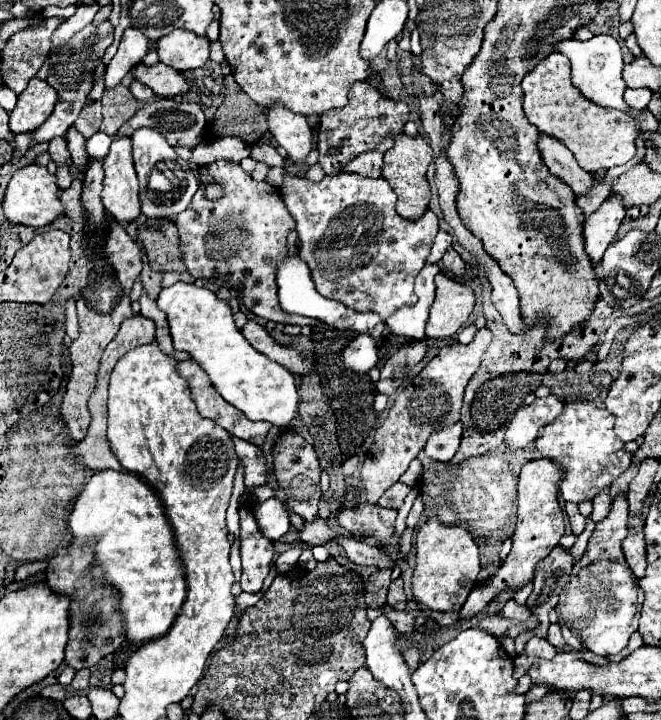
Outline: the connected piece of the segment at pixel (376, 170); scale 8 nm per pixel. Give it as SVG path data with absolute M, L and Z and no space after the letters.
M368 153L368 155L358 155L356 159L352 159L352 163L344 171L378 179L382 175L382 165L384 165L382 153Z

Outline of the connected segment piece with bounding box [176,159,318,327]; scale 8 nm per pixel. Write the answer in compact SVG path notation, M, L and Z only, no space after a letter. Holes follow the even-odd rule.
M220 159L204 167L200 189L188 209L176 217L180 231L180 251L184 265L192 277L220 279L232 287L240 287L242 303L248 311L274 323L316 327L318 321L282 311L278 303L276 269L288 255L288 233L296 229L296 221L284 207L276 187L266 181L254 181L240 165ZM216 181L224 187L224 197L210 201L204 195L204 183Z

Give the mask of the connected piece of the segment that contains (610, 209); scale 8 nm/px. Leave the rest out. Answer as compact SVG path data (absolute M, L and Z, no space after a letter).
M610 195L602 203L602 207L586 219L586 223L584 223L584 249L586 249L594 267L602 261L604 251L616 239L616 233L618 233L618 227L622 223L624 215L626 215L626 209L620 203L620 197Z

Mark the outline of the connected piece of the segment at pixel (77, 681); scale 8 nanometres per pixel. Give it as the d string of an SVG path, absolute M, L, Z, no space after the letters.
M80 669L78 673L76 673L76 677L74 677L74 681L72 681L72 689L74 691L84 691L84 689L88 689L88 685L90 685L90 671L88 669Z

